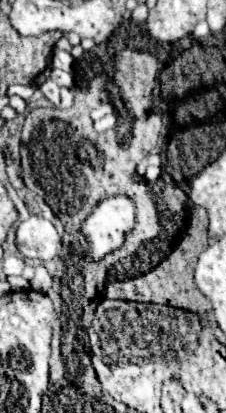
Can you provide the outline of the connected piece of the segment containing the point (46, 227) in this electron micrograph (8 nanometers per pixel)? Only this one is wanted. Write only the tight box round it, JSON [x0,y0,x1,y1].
[16,217,62,261]

